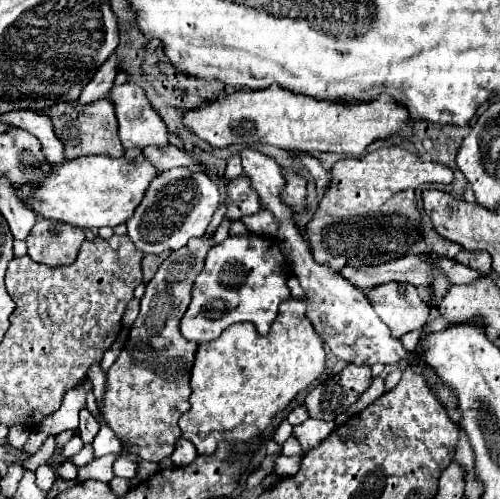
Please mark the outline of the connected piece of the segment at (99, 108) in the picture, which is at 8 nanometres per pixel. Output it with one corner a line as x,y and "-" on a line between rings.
77,101
73,103
57,103
45,109
47,117
51,117
55,125
55,135
59,135
59,141
63,141
65,147
65,161
71,161
75,157
83,155
111,155
111,157
121,157
123,155
123,145
119,141
119,131
117,131
117,119
113,105
103,101
105,105
99,105
99,101
93,101
89,105
81,105

